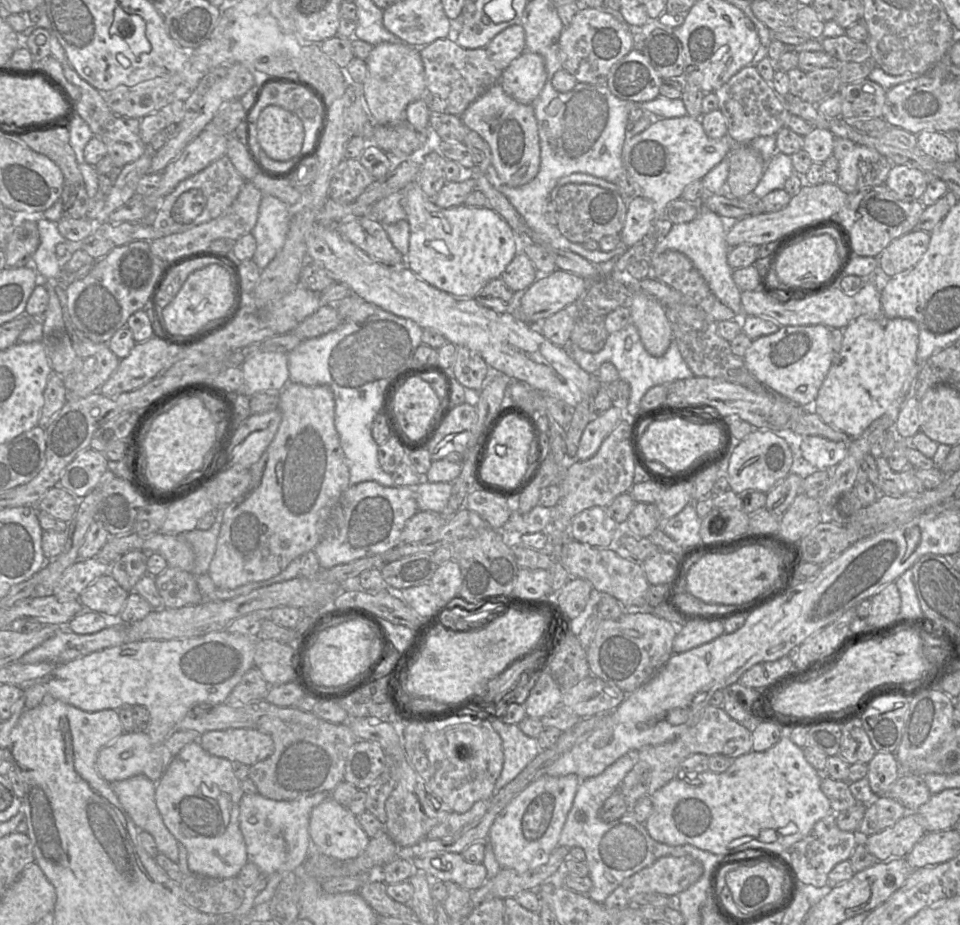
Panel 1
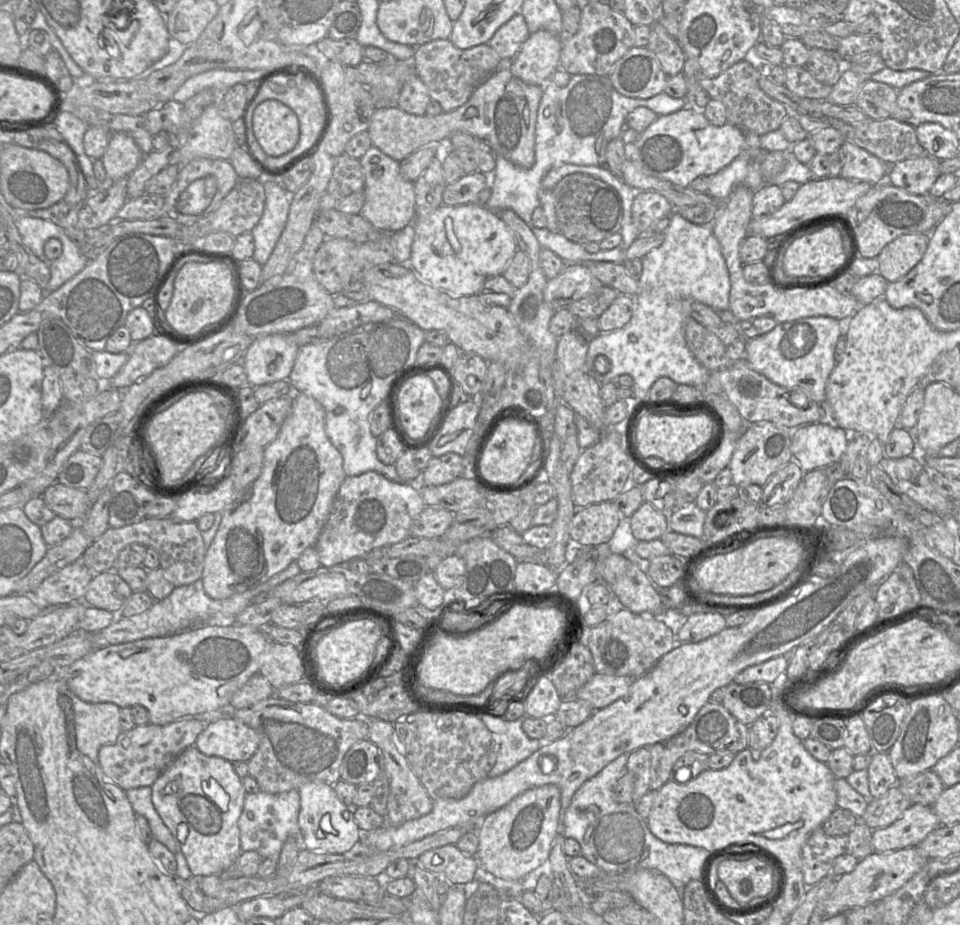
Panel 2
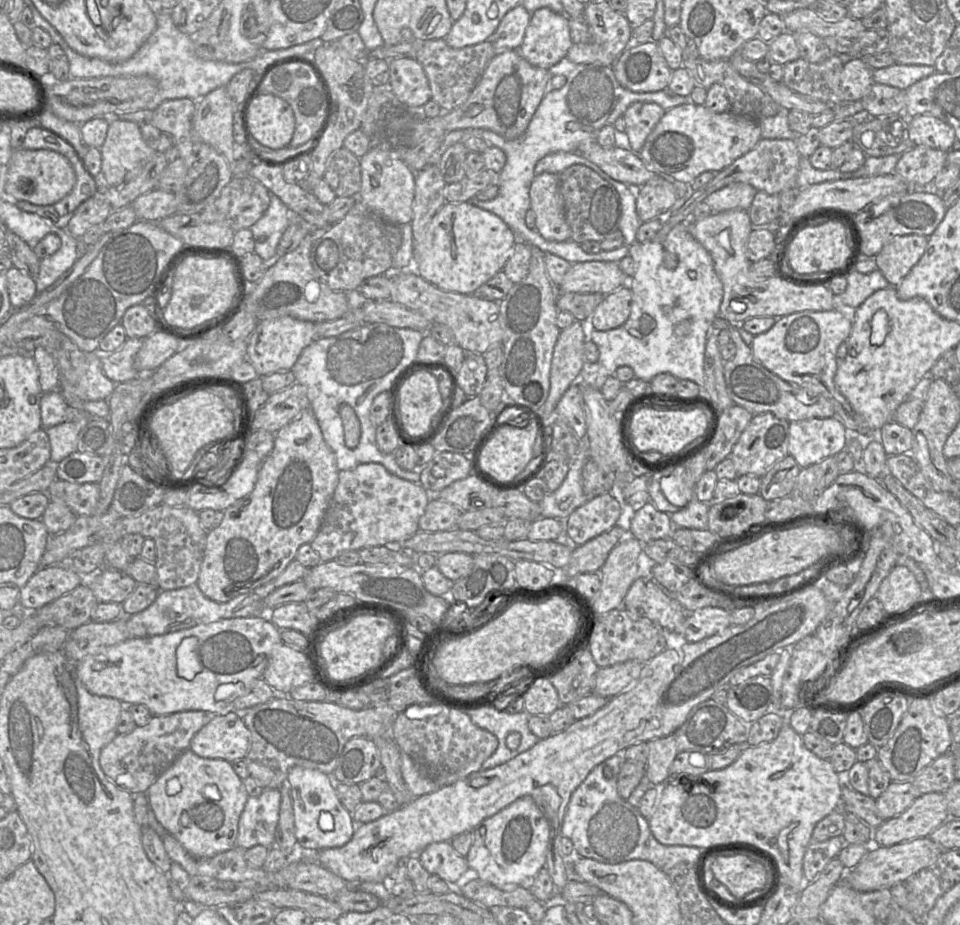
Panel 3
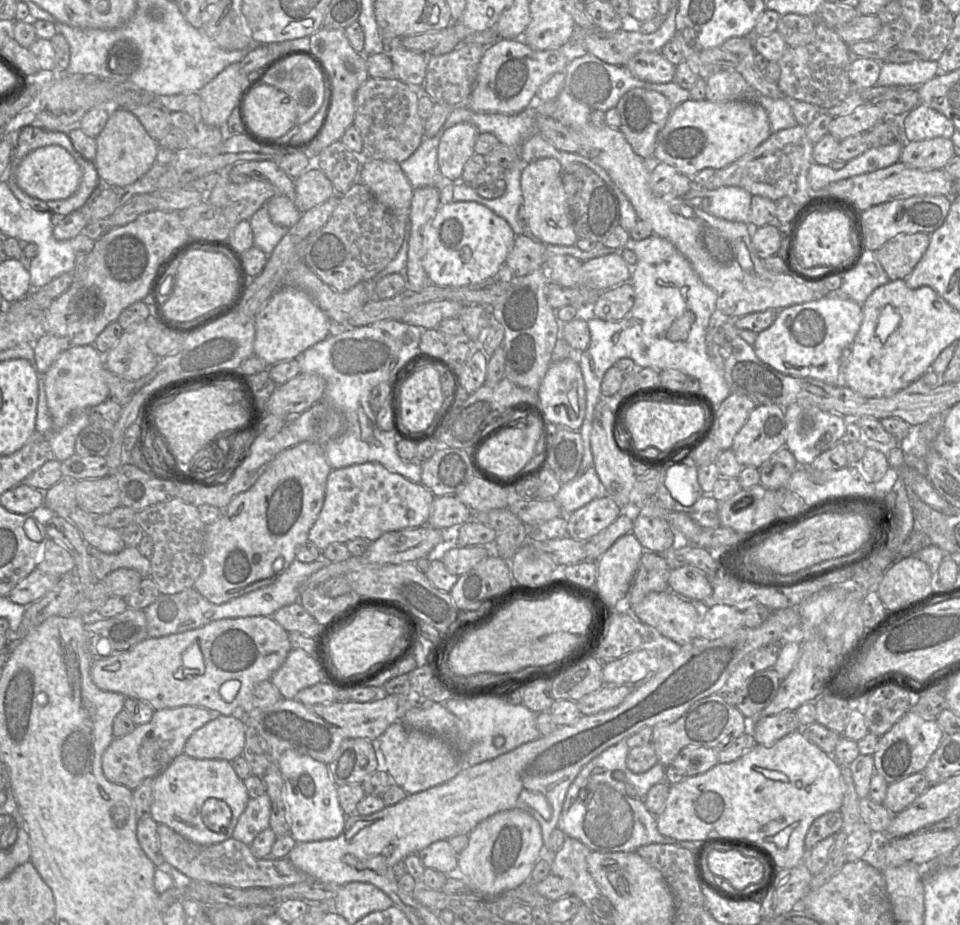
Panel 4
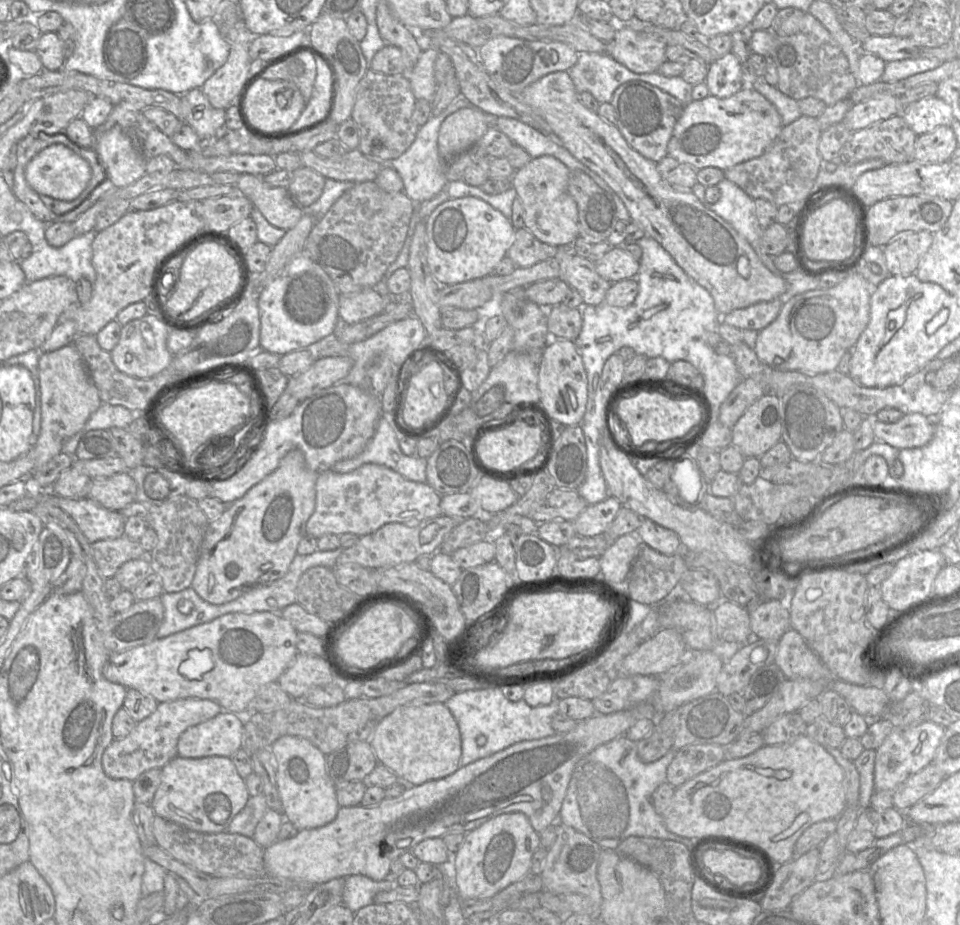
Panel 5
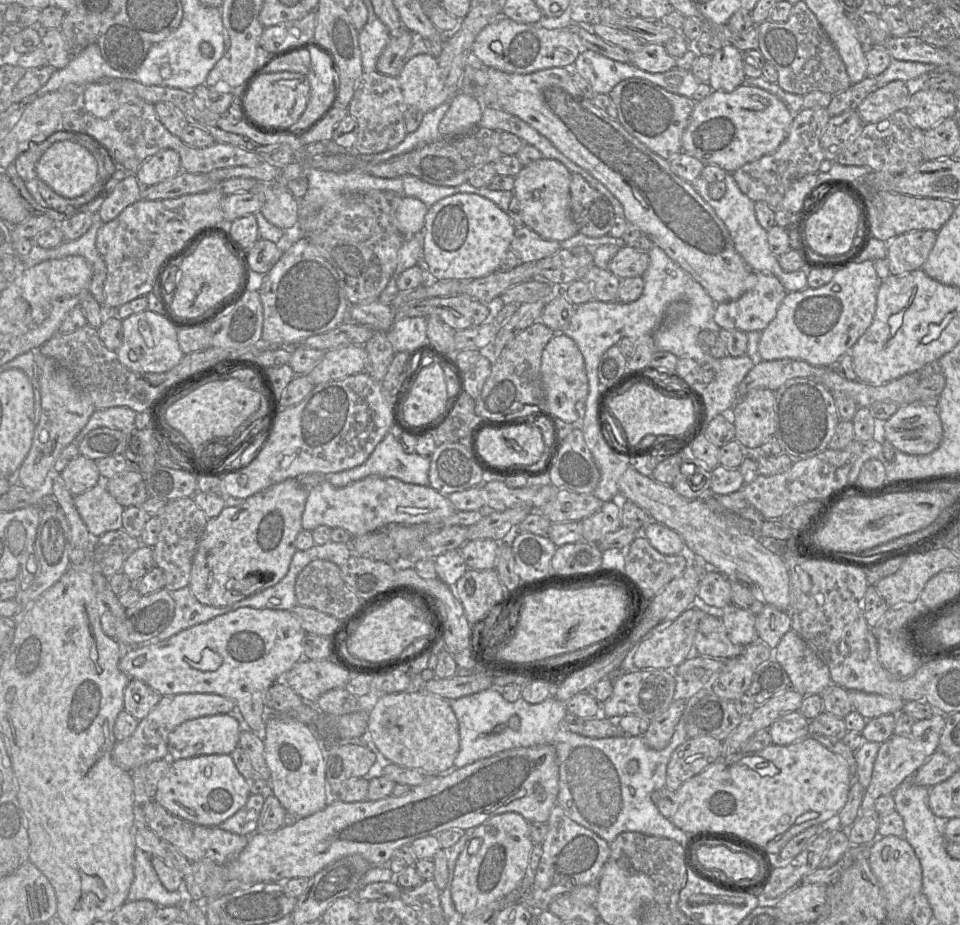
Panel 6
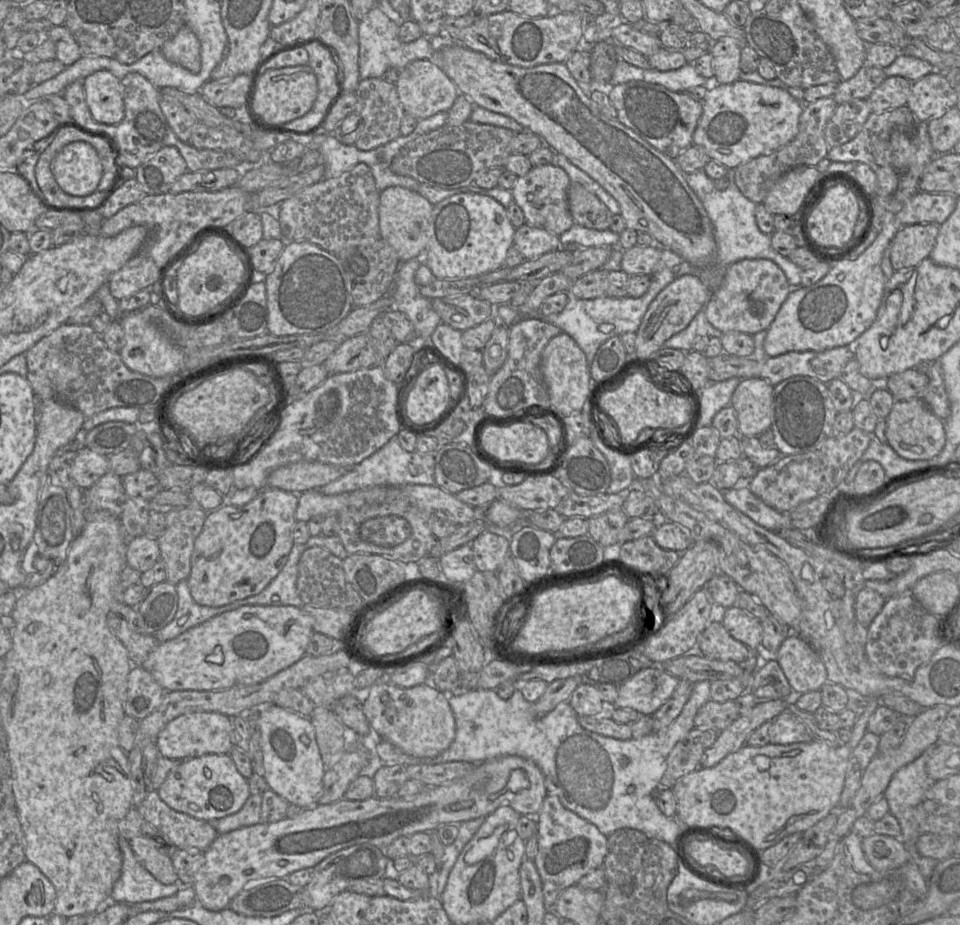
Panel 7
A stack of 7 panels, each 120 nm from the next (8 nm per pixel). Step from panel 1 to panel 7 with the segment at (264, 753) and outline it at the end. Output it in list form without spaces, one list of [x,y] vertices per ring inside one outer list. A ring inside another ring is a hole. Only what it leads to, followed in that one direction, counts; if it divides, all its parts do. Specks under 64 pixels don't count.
[[[192,712],[171,720],[158,733],[155,745],[159,756],[183,761],[204,754],[229,754],[234,747],[232,718],[218,712]]]

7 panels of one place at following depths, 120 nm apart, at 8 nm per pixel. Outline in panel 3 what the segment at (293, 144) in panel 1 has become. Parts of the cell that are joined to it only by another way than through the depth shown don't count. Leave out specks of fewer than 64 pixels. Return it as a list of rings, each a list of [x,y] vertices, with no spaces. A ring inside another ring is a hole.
[[[260,94],[251,102],[248,123],[255,140],[270,149],[287,147],[295,130],[292,107],[273,94]]]

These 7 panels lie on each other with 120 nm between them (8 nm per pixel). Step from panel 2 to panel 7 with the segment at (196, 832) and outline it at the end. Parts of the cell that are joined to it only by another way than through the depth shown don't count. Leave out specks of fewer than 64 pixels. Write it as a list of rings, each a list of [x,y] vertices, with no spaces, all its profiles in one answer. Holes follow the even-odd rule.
[[[204,754],[177,763],[157,792],[170,808],[204,821],[239,811],[251,794],[248,780],[237,770],[229,754]],[[206,768],[211,771],[209,778],[204,775]]]

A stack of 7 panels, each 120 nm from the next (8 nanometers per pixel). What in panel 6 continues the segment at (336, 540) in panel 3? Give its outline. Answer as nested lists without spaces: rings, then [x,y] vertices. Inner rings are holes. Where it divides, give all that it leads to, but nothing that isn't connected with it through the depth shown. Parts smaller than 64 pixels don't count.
[[[368,476],[345,487],[334,487],[327,480],[306,487],[308,496],[301,525],[313,531],[320,525],[343,528],[352,537],[361,537],[391,525],[418,525],[439,522],[456,511],[448,496],[432,487],[405,483],[393,477]]]

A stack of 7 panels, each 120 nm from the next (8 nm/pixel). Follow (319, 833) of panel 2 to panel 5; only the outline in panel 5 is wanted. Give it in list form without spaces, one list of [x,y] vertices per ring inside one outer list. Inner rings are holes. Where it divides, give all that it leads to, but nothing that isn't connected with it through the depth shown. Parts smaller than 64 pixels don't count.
[[[282,736],[271,746],[276,761],[276,782],[285,820],[298,830],[314,829],[332,822],[340,808],[336,788],[326,769],[326,756],[310,741]]]

